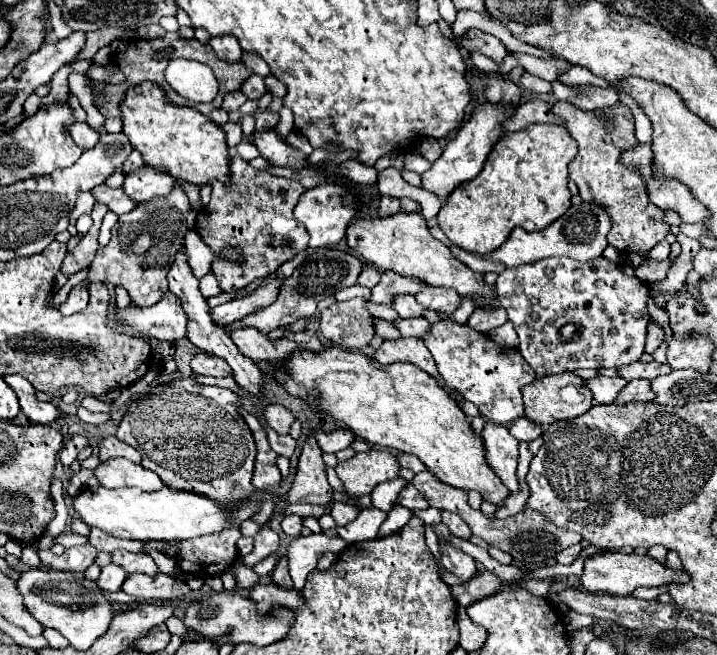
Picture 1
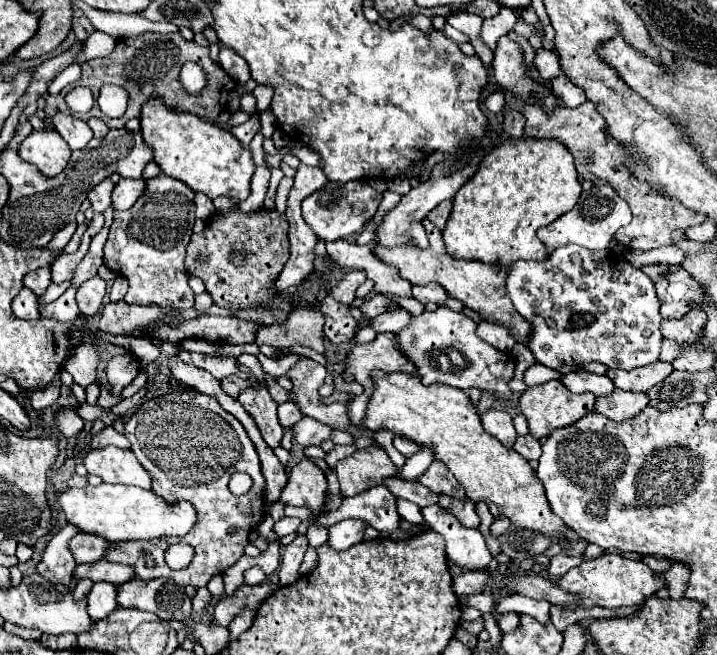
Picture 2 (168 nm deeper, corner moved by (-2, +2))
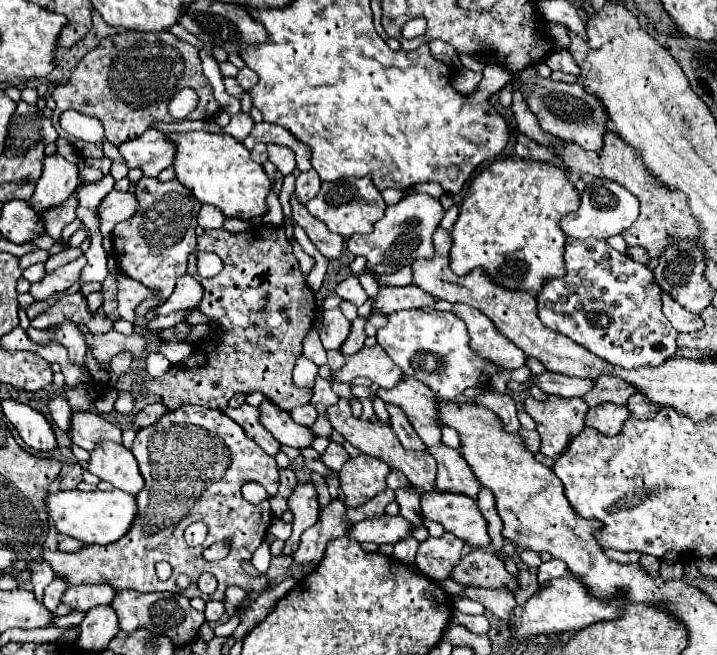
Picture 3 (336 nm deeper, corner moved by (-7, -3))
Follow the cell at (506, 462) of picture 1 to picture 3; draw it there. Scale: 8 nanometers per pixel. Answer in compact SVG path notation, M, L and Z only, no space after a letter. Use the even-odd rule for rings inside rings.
M486 390L484 394L468 400L471 403L482 404L488 410L492 410L500 418L502 428L506 432L518 432L520 430L520 422L516 418L516 406L508 394L496 394L494 390Z

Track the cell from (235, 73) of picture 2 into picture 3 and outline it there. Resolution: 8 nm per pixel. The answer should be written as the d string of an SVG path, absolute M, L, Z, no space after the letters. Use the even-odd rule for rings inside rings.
M244 66L244 68L238 72L236 80L238 80L238 84L240 84L244 90L250 90L250 88L258 82L258 74L252 72L248 66Z

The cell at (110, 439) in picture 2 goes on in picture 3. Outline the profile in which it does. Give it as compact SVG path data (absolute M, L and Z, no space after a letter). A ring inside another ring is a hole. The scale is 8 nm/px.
M74 412L72 414L72 428L68 432L72 436L72 442L78 444L84 450L96 448L104 440L112 440L116 444L122 444L122 432L118 426L110 424L96 412Z

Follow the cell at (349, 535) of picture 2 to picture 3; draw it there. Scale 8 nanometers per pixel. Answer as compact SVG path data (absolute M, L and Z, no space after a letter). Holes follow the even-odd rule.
M380 516L380 518L366 518L362 522L352 524L348 530L348 538L356 542L374 542L374 544L396 544L398 540L410 536L410 524L402 516Z

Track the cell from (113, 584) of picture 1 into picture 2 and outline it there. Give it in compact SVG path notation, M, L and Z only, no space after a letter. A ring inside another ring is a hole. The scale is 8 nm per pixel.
M95 583L93 589L87 595L87 613L89 613L91 621L97 623L115 609L117 609L117 605L115 605L115 585Z

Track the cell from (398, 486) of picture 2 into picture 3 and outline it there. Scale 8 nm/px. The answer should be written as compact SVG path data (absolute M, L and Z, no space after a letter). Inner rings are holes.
M392 470L392 472L388 474L386 482L388 482L388 488L390 488L390 490L410 488L410 482L408 482L408 478L404 478L404 474L402 474L402 472L398 472L398 470Z

